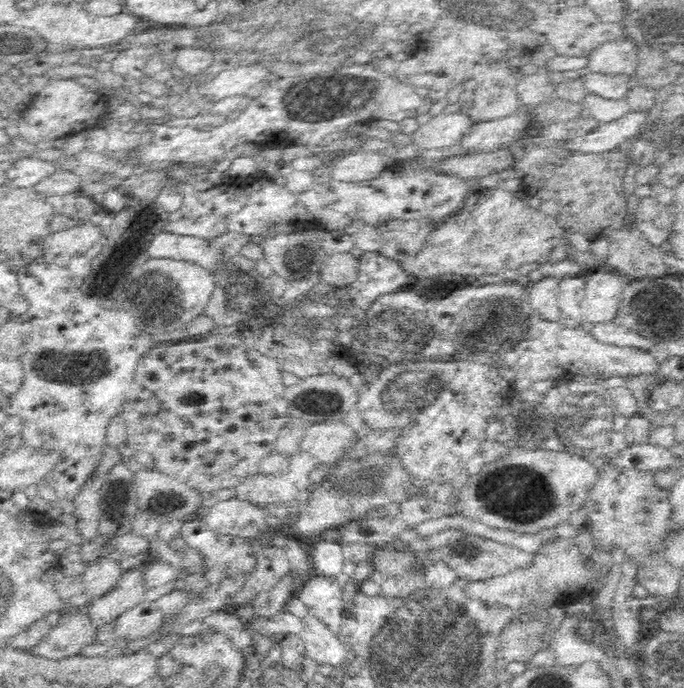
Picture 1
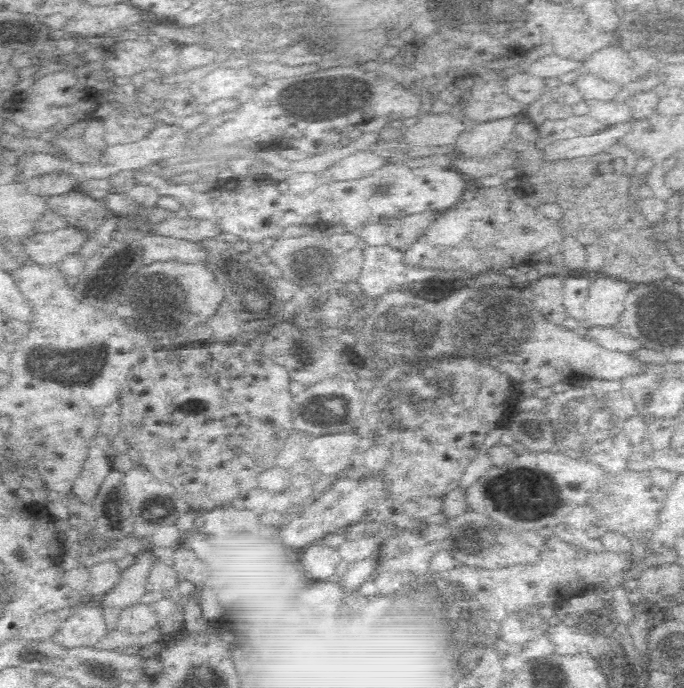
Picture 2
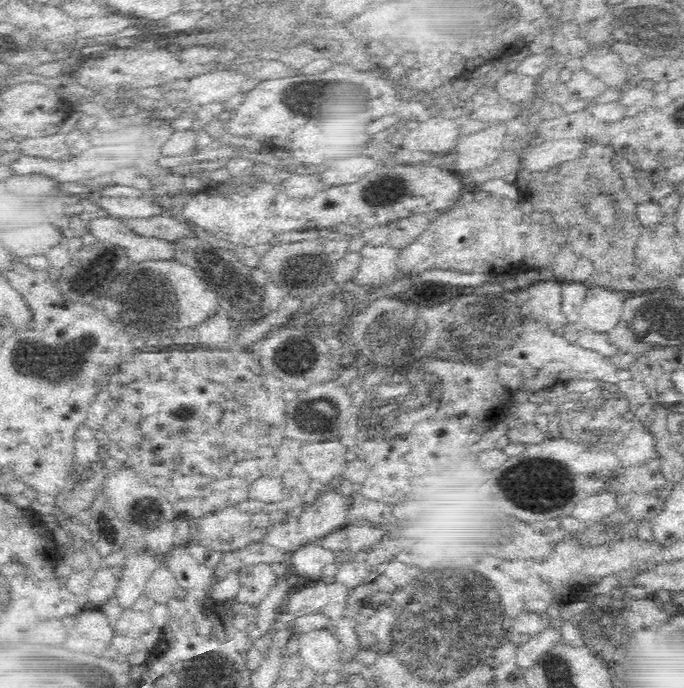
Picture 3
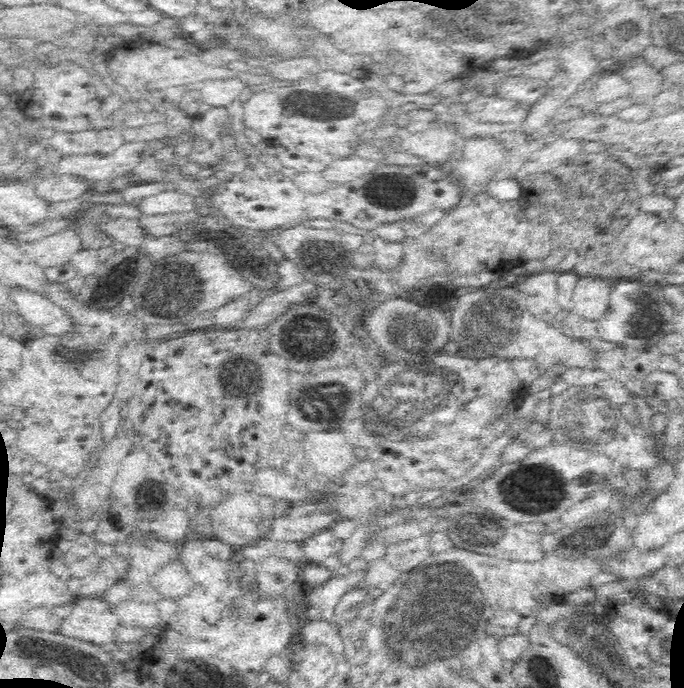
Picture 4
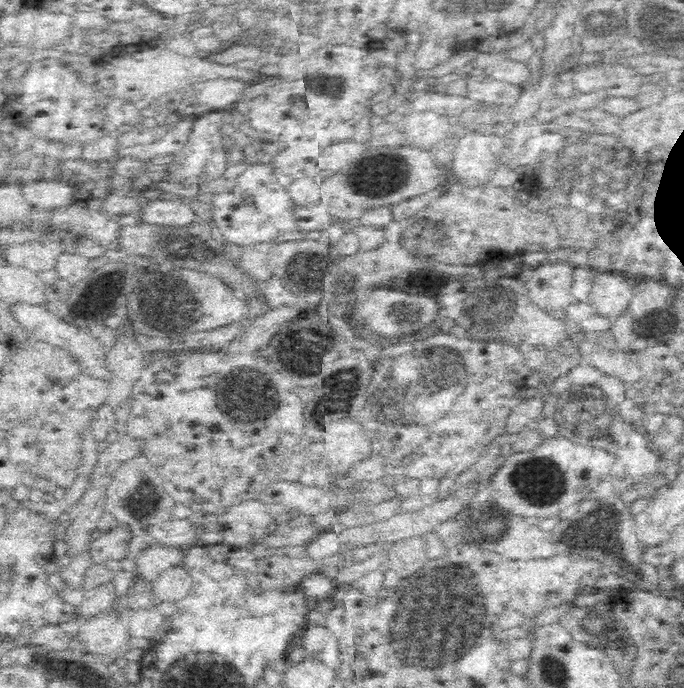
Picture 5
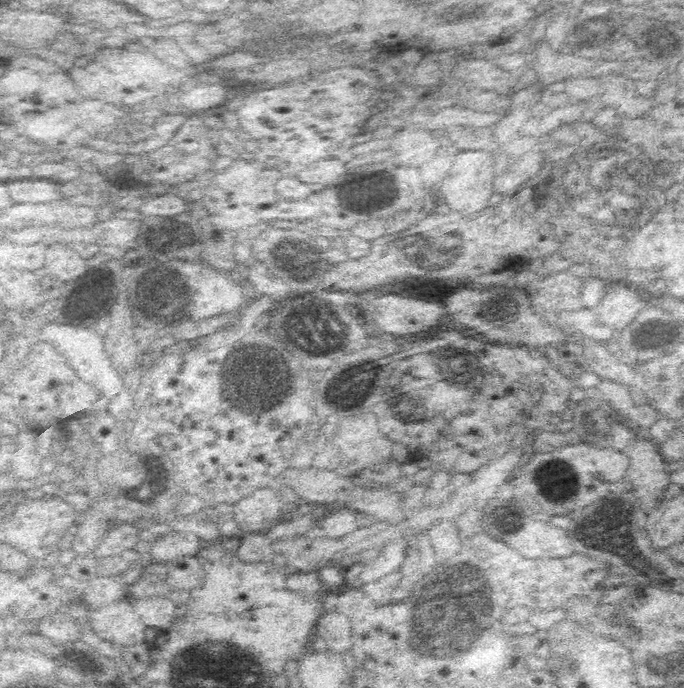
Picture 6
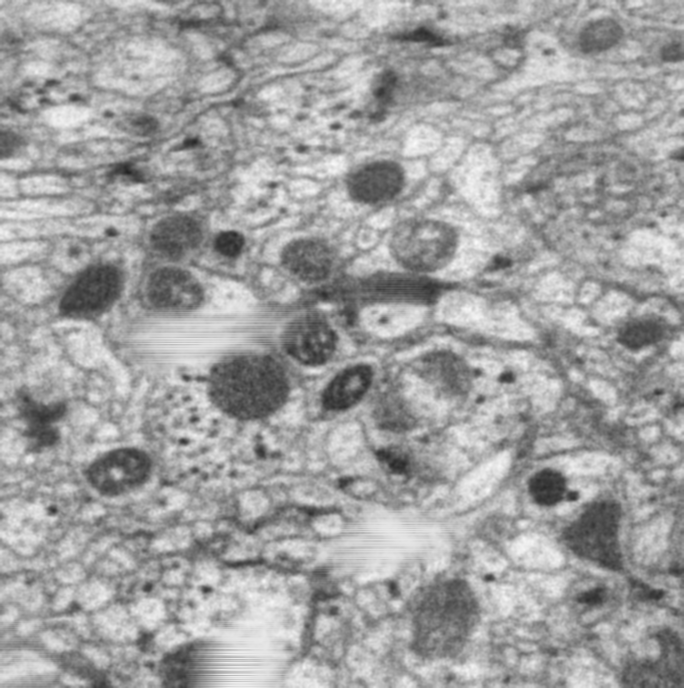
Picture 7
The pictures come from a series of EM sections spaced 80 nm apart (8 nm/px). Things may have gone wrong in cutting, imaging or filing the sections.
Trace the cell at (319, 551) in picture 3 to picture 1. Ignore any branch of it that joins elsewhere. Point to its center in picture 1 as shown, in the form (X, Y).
(326, 559)

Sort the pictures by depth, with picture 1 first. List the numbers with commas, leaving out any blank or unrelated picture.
1, 2, 3, 4, 5, 6, 7

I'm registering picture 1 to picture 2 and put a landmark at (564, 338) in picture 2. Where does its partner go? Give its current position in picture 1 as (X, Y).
(562, 334)

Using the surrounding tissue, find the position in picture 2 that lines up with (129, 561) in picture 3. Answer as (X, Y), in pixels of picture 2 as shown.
(134, 554)

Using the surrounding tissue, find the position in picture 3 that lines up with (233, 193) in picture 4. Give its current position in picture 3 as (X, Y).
(215, 202)

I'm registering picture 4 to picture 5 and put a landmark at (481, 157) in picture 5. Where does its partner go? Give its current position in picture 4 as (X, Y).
(484, 173)

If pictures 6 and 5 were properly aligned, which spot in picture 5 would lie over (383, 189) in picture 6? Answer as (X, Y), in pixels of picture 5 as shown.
(393, 171)

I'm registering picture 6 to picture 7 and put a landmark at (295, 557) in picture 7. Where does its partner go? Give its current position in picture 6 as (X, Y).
(308, 554)

